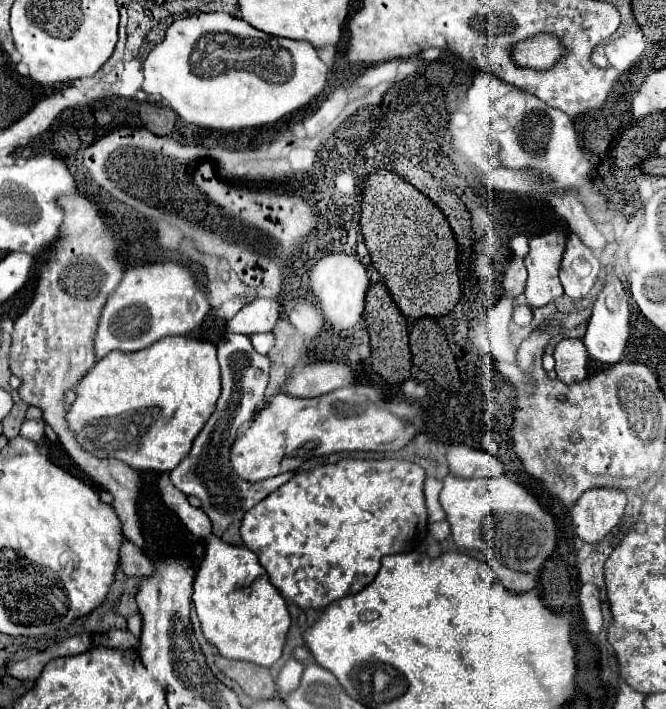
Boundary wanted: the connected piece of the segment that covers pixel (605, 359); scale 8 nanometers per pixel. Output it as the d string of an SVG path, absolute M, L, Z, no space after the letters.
M609 277L605 287L597 295L597 301L593 305L593 313L589 319L587 335L583 337L583 343L593 359L607 365L613 365L619 361L619 355L623 355L623 349L629 337L629 315L631 311L629 311L629 297L627 297L625 285L617 277Z

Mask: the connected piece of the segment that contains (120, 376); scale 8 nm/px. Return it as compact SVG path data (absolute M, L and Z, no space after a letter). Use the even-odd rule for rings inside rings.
M165 337L135 353L113 351L95 363L77 385L77 399L71 405L67 421L77 441L97 457L119 459L137 471L169 473L191 451L193 439L215 411L219 393L217 347L191 337Z

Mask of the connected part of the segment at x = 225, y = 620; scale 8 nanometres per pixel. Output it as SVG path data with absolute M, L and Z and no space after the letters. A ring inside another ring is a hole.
M211 533L205 539L205 555L193 585L193 605L201 621L203 637L219 655L251 661L261 667L271 667L281 657L291 617L257 555L243 545L229 545Z

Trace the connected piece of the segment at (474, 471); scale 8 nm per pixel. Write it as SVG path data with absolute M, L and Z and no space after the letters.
M453 445L447 453L449 473L455 477L501 477L503 465L493 459L487 451L471 449L465 445Z

